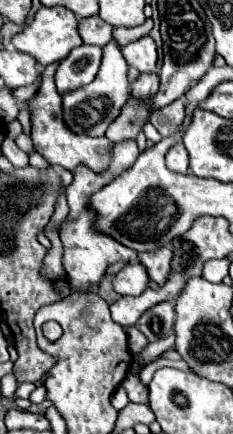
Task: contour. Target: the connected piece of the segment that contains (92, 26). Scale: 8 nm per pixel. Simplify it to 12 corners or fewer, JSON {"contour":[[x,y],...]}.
{"contour":[[100,16],[78,24],[84,44],[106,46],[112,26]]}

